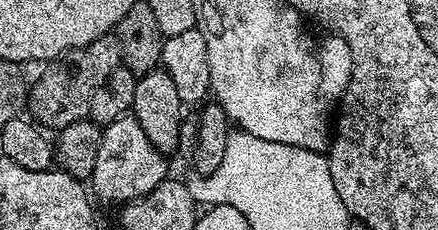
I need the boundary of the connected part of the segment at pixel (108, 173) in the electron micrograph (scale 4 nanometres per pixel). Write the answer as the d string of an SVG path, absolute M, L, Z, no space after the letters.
M127 115L102 129L100 151L96 151L94 170L88 178L88 185L97 200L99 197L110 205L121 207L136 197L148 195L148 191L167 180L166 161L167 154L152 147L152 143L148 143L148 137L141 130L140 123L136 123L133 115Z

